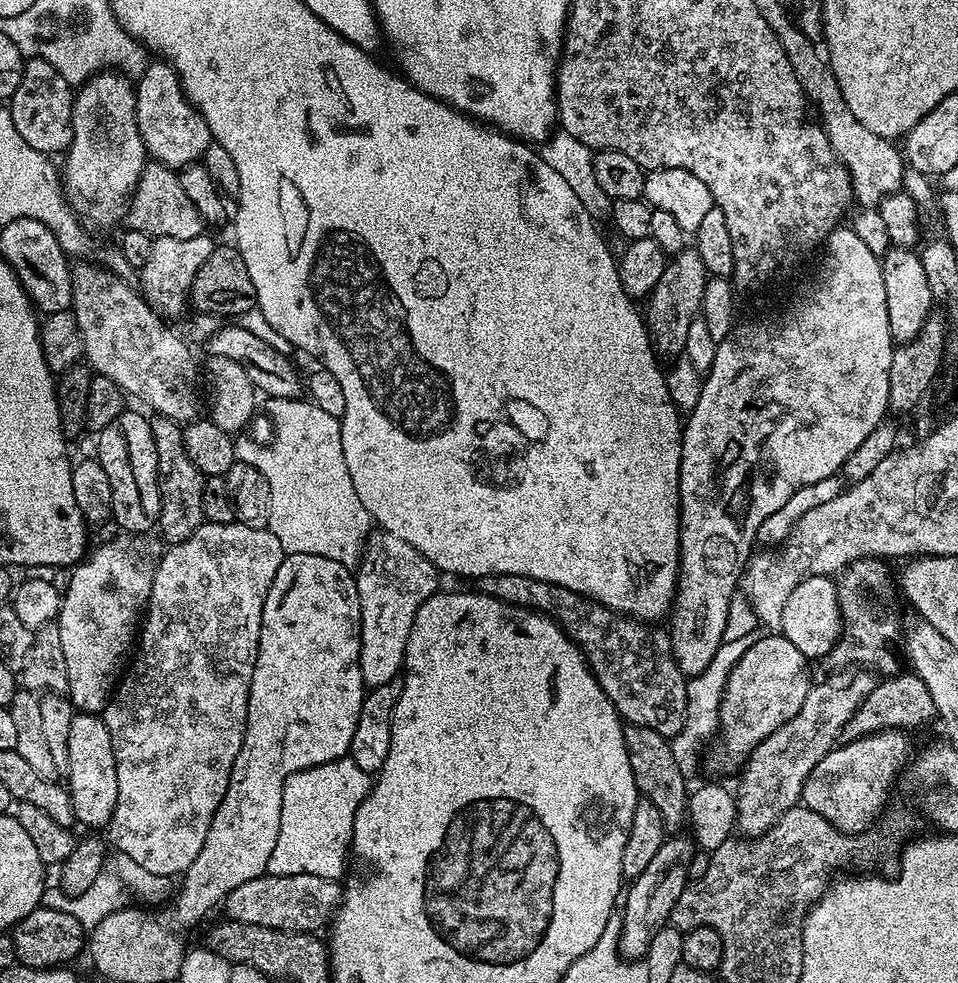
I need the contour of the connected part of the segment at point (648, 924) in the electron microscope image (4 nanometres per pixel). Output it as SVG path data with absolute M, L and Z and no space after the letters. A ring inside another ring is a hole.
M672 834L664 839L662 846L658 846L654 858L646 866L646 870L631 877L629 884L632 885L629 888L627 885L623 893L620 954L629 962L643 961L646 950L650 950L650 938L654 938L654 934L671 921L674 902L678 902L682 890L690 883L688 879L690 858L698 848L687 835L685 837L676 835L680 834Z

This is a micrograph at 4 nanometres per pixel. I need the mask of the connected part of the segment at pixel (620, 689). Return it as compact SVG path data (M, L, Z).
M486 576L482 580L482 588L489 596L498 596L502 600L527 606L551 616L584 653L584 659L588 661L588 666L598 686L602 686L602 690L616 707L616 713L619 714L621 721L648 726L650 730L658 730L658 734L669 738L680 733L688 705L686 698L688 680L672 658L672 642L667 635L659 636L652 629L655 627L647 623L637 622L631 616L611 612L609 608L602 606L596 600L587 600L574 590L566 590L550 582L542 582L525 576Z

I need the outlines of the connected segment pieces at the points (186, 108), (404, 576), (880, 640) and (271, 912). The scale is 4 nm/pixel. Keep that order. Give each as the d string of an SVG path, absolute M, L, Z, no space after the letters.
M149 63L148 69L140 76L136 89L136 117L138 134L142 134L144 151L157 164L179 170L189 164L203 161L206 146L213 144L210 126L202 118L180 85L180 76L169 64Z
M383 530L369 535L355 573L360 599L360 669L368 688L377 688L401 675L414 614L438 590L436 576L437 568L410 542Z
M863 558L849 564L836 580L836 593L840 607L842 627L836 645L832 647L831 659L861 660L873 673L887 678L901 671L896 656L892 653L892 643L898 640L896 616L888 603L892 600L894 584L888 581L888 568L883 559Z
M265 874L254 878L250 882L242 882L238 890L234 890L224 899L222 905L223 915L230 920L238 922L250 922L250 926L266 926L270 930L282 930L283 932L319 933L320 927L327 925L335 916L340 906L342 884L340 880L330 878L318 878L318 874L286 874L274 876Z

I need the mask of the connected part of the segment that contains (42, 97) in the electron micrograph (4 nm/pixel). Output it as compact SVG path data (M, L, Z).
M32 58L25 63L22 82L18 90L14 90L6 109L13 116L14 127L27 145L47 154L64 154L72 141L73 99L73 85L68 84L66 78L50 66L50 62Z

